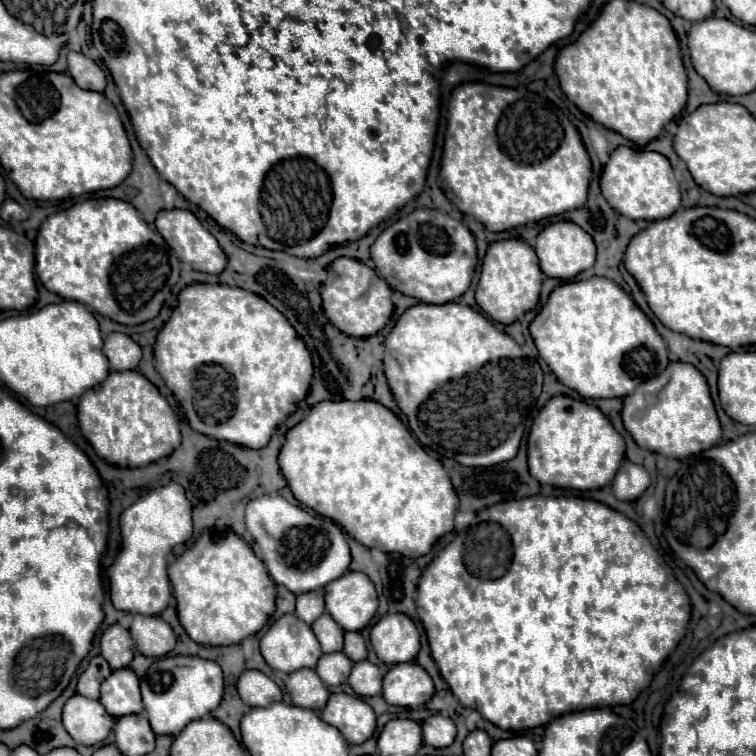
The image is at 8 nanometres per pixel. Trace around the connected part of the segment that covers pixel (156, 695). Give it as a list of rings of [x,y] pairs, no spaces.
[[[162,657],[154,661],[146,675],[140,679],[140,691],[146,715],[156,735],[176,735],[190,721],[202,719],[212,713],[224,695],[222,669],[214,661],[200,657]]]

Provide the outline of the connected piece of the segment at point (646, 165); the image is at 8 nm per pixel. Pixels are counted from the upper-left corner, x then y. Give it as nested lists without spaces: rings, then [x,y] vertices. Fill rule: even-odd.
[[[626,145],[616,147],[604,165],[600,189],[612,209],[630,219],[666,219],[680,207],[680,185],[674,177],[670,161],[662,153],[648,149],[634,149]]]

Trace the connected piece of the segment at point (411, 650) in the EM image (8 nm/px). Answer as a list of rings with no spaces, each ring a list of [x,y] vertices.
[[[388,613],[370,629],[370,643],[380,661],[394,665],[416,657],[420,639],[414,623],[404,613]]]

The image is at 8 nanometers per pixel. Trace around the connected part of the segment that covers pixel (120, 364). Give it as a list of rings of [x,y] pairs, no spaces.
[[[112,333],[104,339],[104,355],[110,361],[112,371],[136,369],[142,359],[142,349],[128,335]]]

